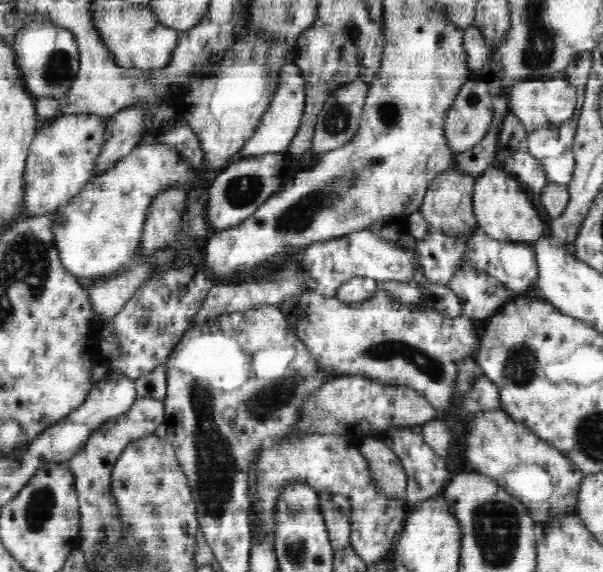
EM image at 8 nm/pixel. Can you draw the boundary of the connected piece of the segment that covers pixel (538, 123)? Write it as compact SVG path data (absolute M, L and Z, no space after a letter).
M559 74L540 79L522 80L514 84L508 90L507 101L510 112L522 121L522 127L529 132L570 120L579 105L577 88L572 86L565 76Z

